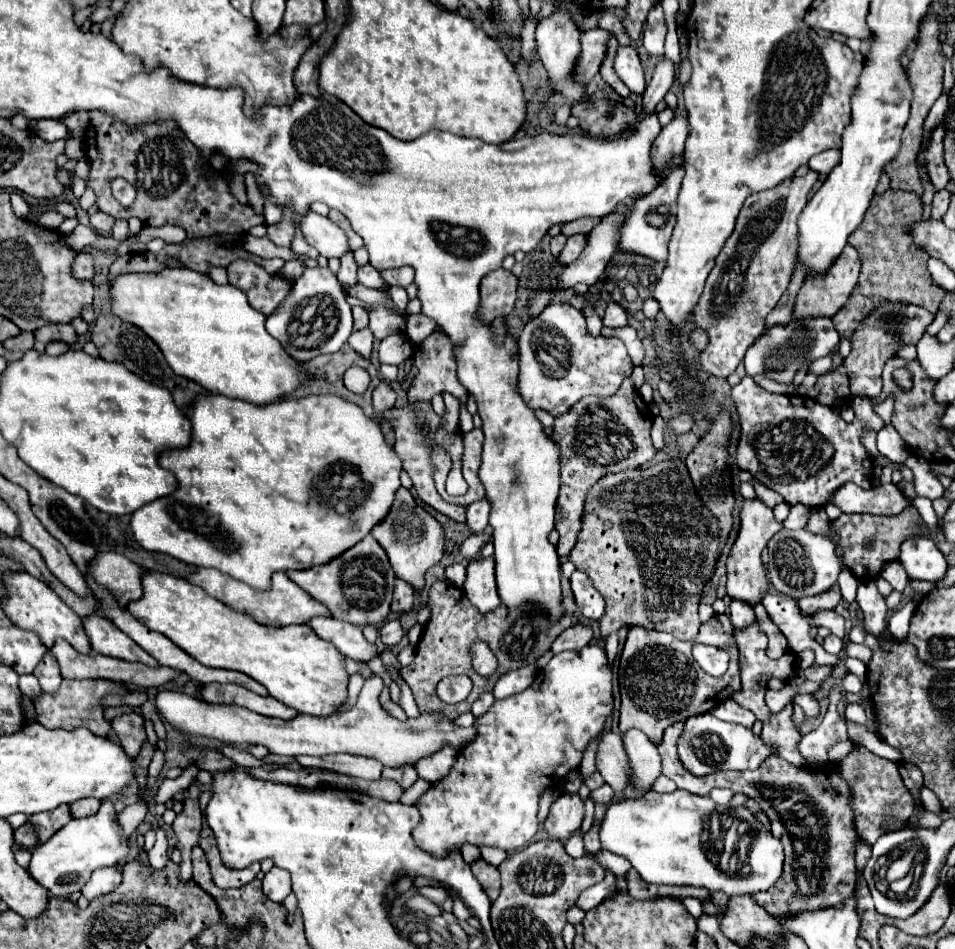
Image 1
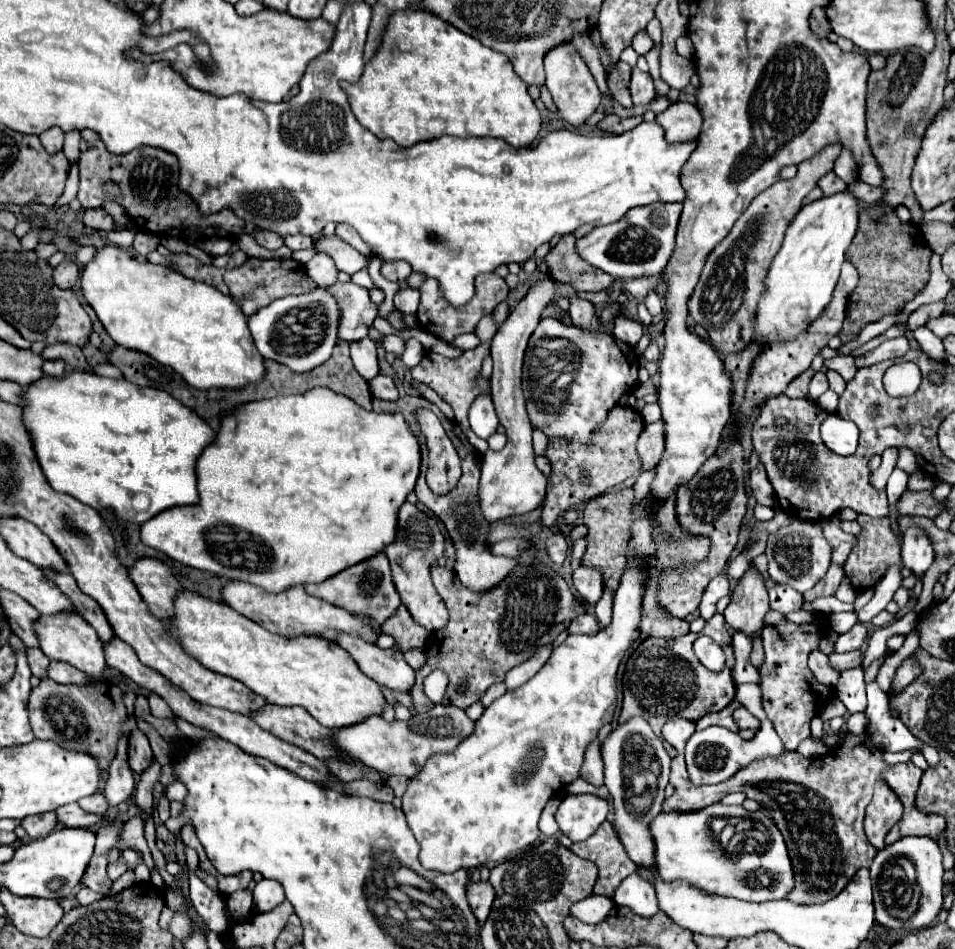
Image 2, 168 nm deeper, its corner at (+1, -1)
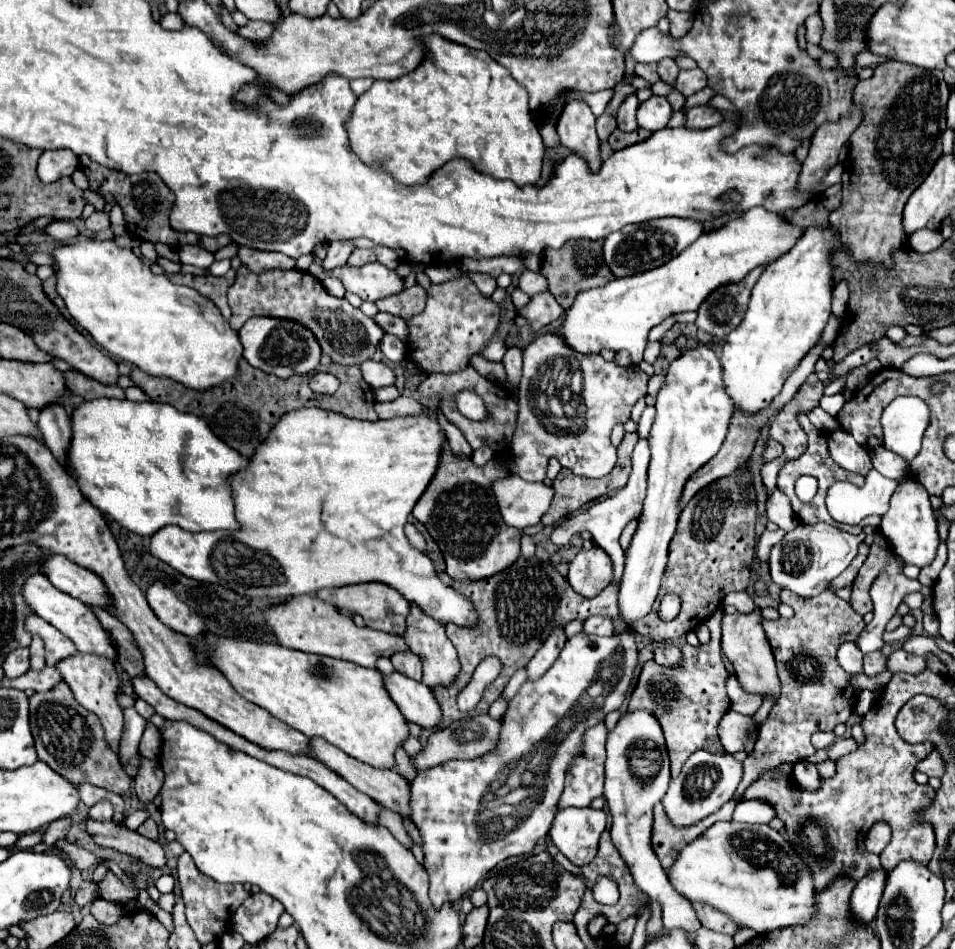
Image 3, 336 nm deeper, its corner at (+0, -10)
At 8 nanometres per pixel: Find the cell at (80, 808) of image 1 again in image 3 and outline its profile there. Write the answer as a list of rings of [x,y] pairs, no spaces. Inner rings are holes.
[[[102,800],[102,802],[94,804],[88,814],[90,814],[92,820],[112,820],[114,810],[112,810],[112,804],[108,800]]]

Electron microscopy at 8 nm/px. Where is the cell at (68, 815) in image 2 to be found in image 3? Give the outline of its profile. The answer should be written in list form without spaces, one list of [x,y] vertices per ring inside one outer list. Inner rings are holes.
[[[88,820],[86,830],[100,846],[108,846],[122,854],[128,854],[150,868],[166,866],[166,854],[162,844],[148,840],[138,832],[130,832],[114,822],[96,822],[96,820]]]

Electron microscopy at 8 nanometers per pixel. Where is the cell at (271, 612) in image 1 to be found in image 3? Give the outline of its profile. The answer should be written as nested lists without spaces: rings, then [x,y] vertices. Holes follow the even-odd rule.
[[[296,596],[288,604],[270,606],[264,610],[264,618],[268,618],[268,626],[274,630],[278,642],[286,648],[330,656],[338,660],[348,660],[364,668],[376,668],[376,660],[380,656],[390,658],[396,652],[408,652],[408,644],[402,636],[386,634],[372,628],[358,628],[350,616],[338,612],[332,604],[326,604],[312,596]]]

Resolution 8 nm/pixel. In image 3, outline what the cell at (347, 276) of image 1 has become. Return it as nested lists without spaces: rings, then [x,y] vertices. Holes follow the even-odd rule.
[[[240,266],[236,282],[228,288],[228,302],[232,308],[232,330],[240,330],[252,316],[292,320],[308,328],[320,342],[322,352],[342,366],[360,366],[364,360],[370,360],[384,336],[384,330],[372,318],[364,316],[360,308],[354,308],[344,298],[330,296],[318,278],[300,270],[268,270],[264,274],[252,274]]]

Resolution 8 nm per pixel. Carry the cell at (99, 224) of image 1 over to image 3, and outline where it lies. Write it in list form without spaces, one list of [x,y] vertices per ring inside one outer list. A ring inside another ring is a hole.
[[[94,212],[92,216],[86,218],[86,228],[92,232],[102,232],[110,228],[110,218],[104,212]]]

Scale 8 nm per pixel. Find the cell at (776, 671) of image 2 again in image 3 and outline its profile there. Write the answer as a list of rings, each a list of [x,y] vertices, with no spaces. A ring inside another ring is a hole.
[[[780,590],[780,600],[792,606],[794,616],[784,620],[762,620],[762,628],[774,650],[774,658],[778,664],[778,678],[782,684],[782,696],[774,704],[768,720],[760,730],[760,740],[756,750],[744,762],[744,778],[734,794],[740,800],[754,780],[758,780],[764,772],[780,766],[782,762],[796,762],[800,758],[808,758],[814,754],[810,744],[810,736],[818,730],[834,730],[842,720],[842,710],[852,710],[860,690],[850,684],[852,674],[840,668],[836,662],[836,652],[844,642],[856,642],[860,632],[864,630],[864,618],[854,612],[850,602],[838,598],[830,590],[814,598],[802,598],[790,590]],[[800,662],[802,662],[802,682],[800,682]]]

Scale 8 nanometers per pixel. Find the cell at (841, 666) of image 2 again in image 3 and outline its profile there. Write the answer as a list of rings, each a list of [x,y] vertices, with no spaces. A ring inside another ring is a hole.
[[[882,652],[866,654],[864,656],[864,670],[866,670],[868,676],[876,676],[876,674],[886,670],[886,662],[888,662],[888,656],[882,654]]]

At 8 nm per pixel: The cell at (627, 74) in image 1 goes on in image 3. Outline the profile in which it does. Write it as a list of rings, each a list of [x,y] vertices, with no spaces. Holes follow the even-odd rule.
[[[652,96],[638,108],[638,124],[650,132],[658,132],[668,126],[672,118],[672,106],[662,96]]]

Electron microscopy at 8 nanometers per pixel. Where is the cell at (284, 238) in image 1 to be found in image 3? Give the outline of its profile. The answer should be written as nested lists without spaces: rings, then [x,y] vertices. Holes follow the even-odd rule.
[[[238,248],[240,262],[244,266],[248,266],[252,272],[260,274],[266,270],[294,270],[296,268],[296,260],[288,258],[284,254],[272,254],[272,252],[260,252],[260,250],[252,250],[252,248]]]

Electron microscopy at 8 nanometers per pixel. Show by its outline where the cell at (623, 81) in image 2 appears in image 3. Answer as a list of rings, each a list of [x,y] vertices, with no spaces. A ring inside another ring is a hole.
[[[632,94],[632,96],[628,96],[626,100],[624,100],[624,104],[620,106],[620,110],[618,110],[618,128],[622,130],[622,132],[632,132],[632,130],[636,130],[638,128],[638,122],[636,122],[636,110],[638,110],[638,100],[636,100],[636,96]]]

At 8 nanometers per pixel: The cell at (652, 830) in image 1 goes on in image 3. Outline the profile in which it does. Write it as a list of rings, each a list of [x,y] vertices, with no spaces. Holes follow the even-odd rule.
[[[716,822],[704,836],[688,844],[670,870],[670,884],[692,902],[708,902],[724,914],[736,918],[742,926],[760,932],[772,932],[778,928],[804,926],[816,914],[816,888],[810,868],[794,852],[788,840],[770,826],[756,824],[736,824],[736,822]]]

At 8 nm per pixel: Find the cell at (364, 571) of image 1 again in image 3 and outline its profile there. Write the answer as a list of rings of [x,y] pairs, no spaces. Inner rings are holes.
[[[370,582],[370,584],[354,584],[354,586],[342,586],[342,588],[328,588],[328,590],[320,590],[316,594],[320,600],[340,608],[340,610],[348,610],[348,612],[356,612],[364,618],[368,628],[374,630],[382,630],[388,634],[396,634],[402,636],[406,630],[406,616],[410,612],[410,604],[400,598],[400,594],[392,592],[390,586],[378,584],[378,582]]]

